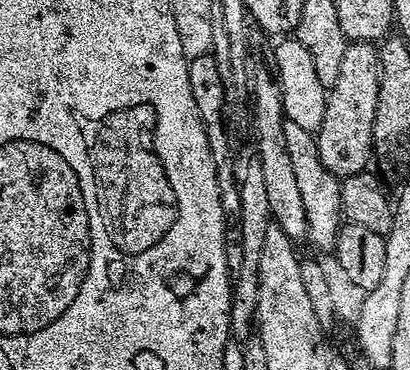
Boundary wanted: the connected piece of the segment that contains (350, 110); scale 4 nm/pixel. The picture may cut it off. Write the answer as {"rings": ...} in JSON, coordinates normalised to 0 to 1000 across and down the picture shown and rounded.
{"rings":[[[854,114],[829,173],[829,205],[820,227],[802,235],[790,292],[790,335],[771,354],[776,419],[827,486],[876,470],[905,443],[912,370],[907,346],[917,324],[917,270],[927,249],[922,192],[924,127],[910,114]]]}

